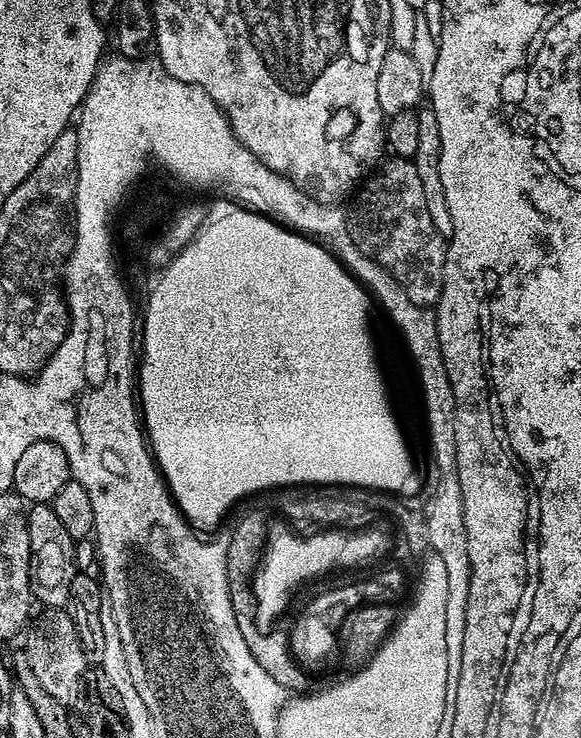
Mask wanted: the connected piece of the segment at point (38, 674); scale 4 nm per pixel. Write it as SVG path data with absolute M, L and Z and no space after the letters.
M44 608L41 613L40 617L37 615L31 621L26 632L28 645L23 645L22 651L28 655L30 670L34 670L34 678L42 682L46 694L50 694L65 706L71 706L76 703L80 681L86 671L86 653L78 638L71 611L64 608Z

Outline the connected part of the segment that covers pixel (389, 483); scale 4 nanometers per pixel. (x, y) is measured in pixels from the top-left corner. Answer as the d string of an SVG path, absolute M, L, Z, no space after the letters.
M244 200L244 202L234 202L234 204L232 204L232 202L220 202L220 206L216 206L216 210L212 210L212 220L210 220L210 216L208 216L208 218L206 218L206 226L204 226L204 234L202 234L202 236L200 236L200 238L198 238L198 240L196 240L196 242L194 242L194 244L192 244L192 236L190 236L190 238L188 238L188 240L186 240L186 242L184 242L184 244L178 244L178 246L180 246L180 248L178 248L178 250L176 250L176 253L175 253L175 254L174 254L174 261L175 261L175 263L176 263L176 264L177 264L177 265L179 265L179 264L193 264L193 266L194 266L194 267L196 267L196 268L172 268L172 267L176 267L176 266L156 266L156 276L154 276L154 280L152 280L152 284L156 284L156 282L158 282L158 286L156 286L156 288L154 288L154 296L146 296L146 323L144 323L144 324L143 324L143 325L142 325L142 332L144 332L144 361L142 361L142 362L141 362L141 361L139 361L139 364L138 364L138 404L139 404L139 407L140 407L140 408L141 408L141 409L142 409L142 424L143 424L143 427L144 427L144 428L145 428L145 429L146 429L146 436L147 436L147 439L148 439L148 440L149 440L149 441L150 441L150 448L151 448L151 451L152 451L152 452L153 452L153 453L154 453L154 459L155 459L155 461L156 461L156 463L157 463L157 465L158 465L158 467L159 467L159 469L160 469L160 471L161 471L161 473L162 473L162 475L163 475L163 477L164 477L164 479L165 479L165 481L166 481L166 483L167 483L167 486L168 486L168 490L169 490L169 492L171 492L171 494L172 494L172 498L173 498L173 500L175 500L175 502L176 502L176 506L177 506L177 508L179 508L179 509L180 509L180 511L181 511L181 513L182 513L182 515L183 515L183 517L184 517L184 519L185 519L185 520L196 520L196 524L205 524L205 525L206 525L206 526L207 526L207 524L216 524L216 520L217 520L217 518L218 518L218 517L219 517L219 516L220 516L220 512L224 512L224 508L228 508L228 504L232 504L232 500L236 500L236 496L240 496L240 495L241 495L241 494L242 494L242 493L244 493L244 492L249 492L249 491L250 491L250 489L252 489L252 488L264 488L264 484L288 484L288 480L356 480L356 484L376 484L376 488L396 488L396 492L412 492L412 488L416 488L416 472L412 472L412 456L411 456L411 455L410 455L410 454L409 454L409 452L404 452L404 444L400 444L400 432L396 432L396 423L394 423L394 417L392 417L392 416L388 416L388 408L384 408L384 395L383 395L383 394L382 394L382 393L380 393L380 379L379 379L379 378L377 378L377 376L376 376L376 367L374 367L374 366L373 366L373 365L372 365L372 344L368 344L368 332L364 332L364 320L365 320L365 319L366 319L366 317L368 317L368 316L369 316L369 315L370 315L370 308L368 308L368 300L369 300L369 304L370 304L370 296L369 296L369 293L368 293L368 292L367 292L367 291L366 291L366 289L365 289L365 287L364 287L364 285L363 285L363 284L361 284L361 283L360 283L360 281L359 281L359 280L358 280L358 278L357 278L357 274L356 274L356 273L355 273L355 271L354 271L354 269L352 269L352 267L351 267L351 265L348 265L348 261L347 261L347 260L345 260L345 259L344 259L344 256L340 256L340 252L339 252L339 250L338 250L338 249L336 249L336 248L331 248L331 246L330 246L330 245L329 245L329 244L324 244L324 240L319 240L319 238L317 238L317 237L316 237L316 234L315 234L315 232L308 232L308 231L306 231L306 226L297 226L297 225L296 225L296 224L293 224L293 223L291 223L291 222L290 222L290 218L281 218L281 216L277 216L277 215L275 215L275 214L274 214L274 212L273 212L273 211L269 211L269 210L266 210L266 209L265 209L265 208L256 208L256 205L255 205L255 204L252 204L252 203L249 203L249 201L248 201L248 200Z

